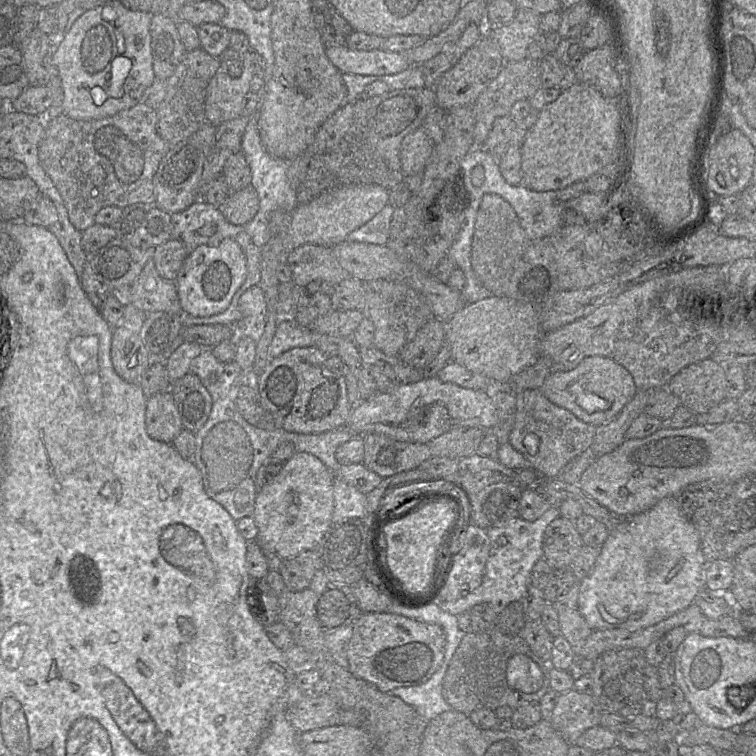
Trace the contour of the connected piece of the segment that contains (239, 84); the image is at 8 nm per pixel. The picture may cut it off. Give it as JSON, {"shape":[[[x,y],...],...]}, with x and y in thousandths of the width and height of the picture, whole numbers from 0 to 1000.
{"shape":[[[336,67],[321,71],[323,90],[319,101],[310,103],[295,91],[290,93],[272,120],[272,161],[290,167],[292,163],[321,153],[324,131],[336,101]]]}

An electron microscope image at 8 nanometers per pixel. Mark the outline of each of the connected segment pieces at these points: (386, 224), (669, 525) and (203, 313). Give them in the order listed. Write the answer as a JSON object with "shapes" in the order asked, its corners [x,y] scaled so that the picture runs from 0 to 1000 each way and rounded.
{"shapes":[[[[512,270],[500,283],[478,300],[460,310],[459,317],[496,324],[509,324],[516,306],[521,274]]],[[[880,657],[847,680],[820,687],[807,698],[782,755],[766,770],[765,807],[783,833],[843,835],[864,828],[911,803],[933,776],[935,746],[926,713],[921,700],[899,681],[896,657]]],[[[299,315],[287,325],[262,325],[246,340],[231,369],[241,413],[257,419],[274,419],[295,413],[325,365],[325,341],[311,317]]]]}

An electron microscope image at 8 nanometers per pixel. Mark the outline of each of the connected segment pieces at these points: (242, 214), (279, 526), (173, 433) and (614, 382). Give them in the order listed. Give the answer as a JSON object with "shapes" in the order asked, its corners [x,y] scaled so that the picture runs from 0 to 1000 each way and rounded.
{"shapes":[[[[331,243],[317,253],[306,255],[288,275],[300,292],[323,299],[336,288],[343,278],[341,257]]],[[[390,598],[372,623],[340,651],[335,687],[341,698],[339,717],[373,741],[402,729],[419,729],[439,696],[442,626],[419,604]]],[[[225,517],[194,528],[192,560],[194,574],[204,582],[226,587],[242,569],[239,553]]],[[[798,471],[776,472],[753,491],[731,491],[713,516],[728,532],[787,565],[811,556],[844,517],[833,492],[811,475]]]]}

